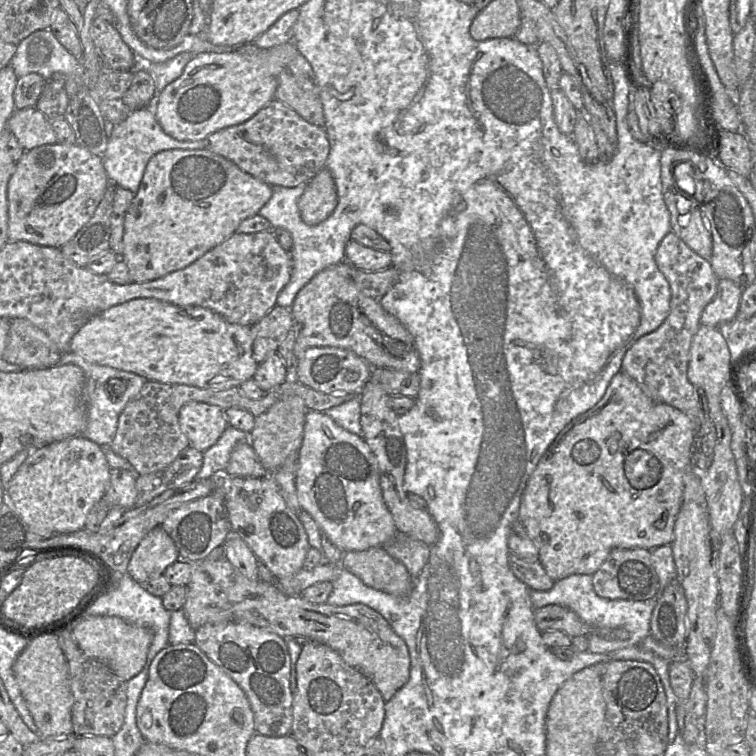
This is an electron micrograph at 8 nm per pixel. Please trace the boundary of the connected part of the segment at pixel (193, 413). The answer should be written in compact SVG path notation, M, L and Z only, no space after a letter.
M197 401L188 402L182 406L179 412L179 424L181 431L189 440L189 446L201 452L214 445L229 425L220 407Z

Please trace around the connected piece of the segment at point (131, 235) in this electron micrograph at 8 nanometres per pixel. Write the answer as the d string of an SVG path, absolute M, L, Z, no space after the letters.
M207 149L166 150L148 162L140 187L124 218L124 250L120 257L135 283L156 280L195 262L234 234L240 223L258 214L272 196L272 186Z

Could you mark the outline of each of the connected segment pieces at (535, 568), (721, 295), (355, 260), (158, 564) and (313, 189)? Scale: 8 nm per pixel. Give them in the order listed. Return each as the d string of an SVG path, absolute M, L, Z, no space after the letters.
M514 553L509 554L509 566L513 574L524 583L529 590L547 591L555 583L548 574L539 560L528 561L519 558Z
M718 279L716 294L701 314L700 323L719 327L738 315L742 288L729 279Z
M352 239L346 244L345 260L365 272L386 270L392 266L390 252L374 250Z
M157 526L141 540L133 552L127 574L136 582L143 583L162 575L178 559L179 552L173 539L161 526Z
M326 167L306 184L298 200L298 207L305 223L317 225L333 213L337 203L335 181L332 172Z

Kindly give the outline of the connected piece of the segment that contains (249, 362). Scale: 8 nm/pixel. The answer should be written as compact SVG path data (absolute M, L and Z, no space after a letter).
M139 298L113 306L92 317L73 336L69 352L89 363L134 373L148 381L226 390L253 379L259 365L253 357L252 328L253 325L230 323L208 308L177 306L153 298Z

